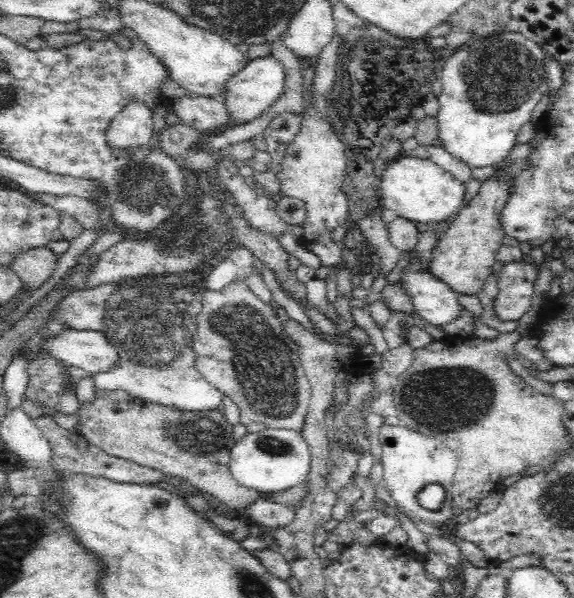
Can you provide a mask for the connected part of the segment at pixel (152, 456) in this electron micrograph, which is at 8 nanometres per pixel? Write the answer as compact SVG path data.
M98 389L96 399L90 403L80 404L76 415L80 417L76 433L80 434L90 445L102 449L109 456L123 460L132 460L135 464L145 468L157 469L166 475L180 477L187 480L198 492L208 493L221 501L222 508L235 511L238 516L248 518L245 510L257 499L261 493L240 485L229 470L231 449L235 444L232 436L232 425L224 417L222 405L216 409L200 409L192 411L176 409L171 405L162 405L154 401L144 401L139 397L132 397L126 389Z

